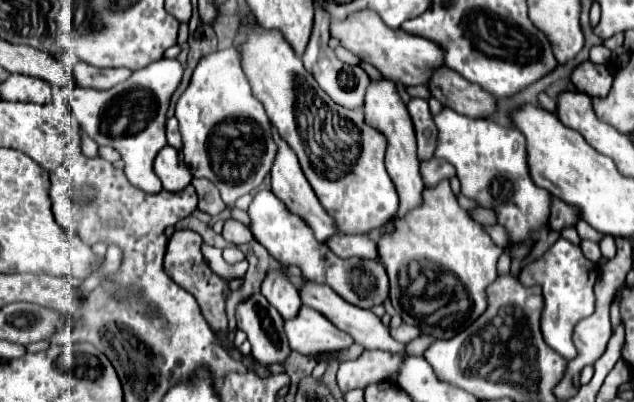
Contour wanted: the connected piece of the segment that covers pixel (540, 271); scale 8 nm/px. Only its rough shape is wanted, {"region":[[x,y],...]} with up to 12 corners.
{"region":[[559,238],[519,282],[541,286],[543,338],[565,360],[595,312],[597,264]]}

